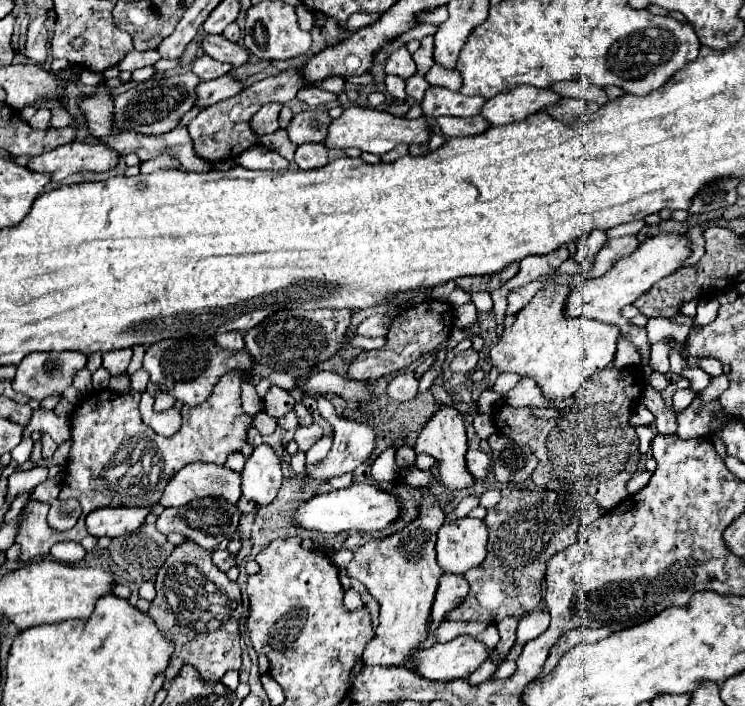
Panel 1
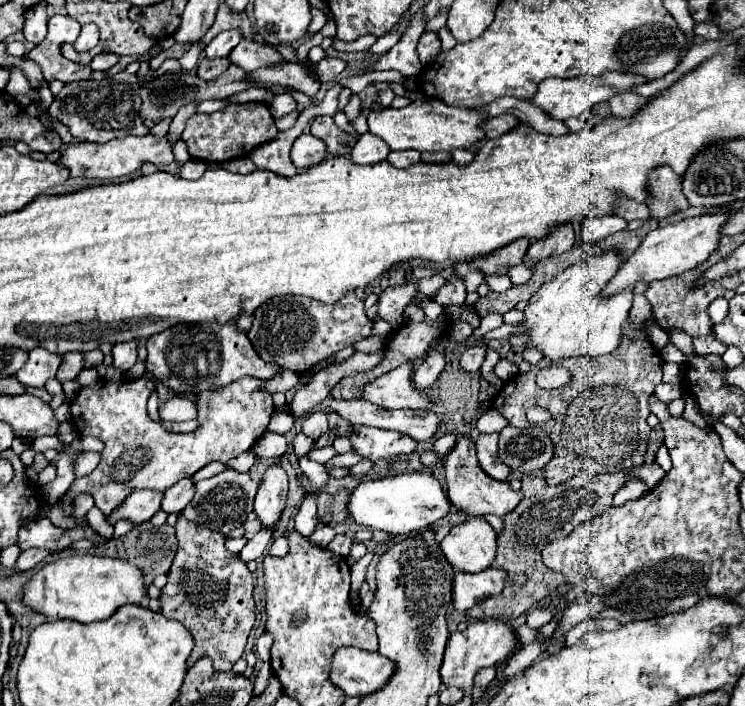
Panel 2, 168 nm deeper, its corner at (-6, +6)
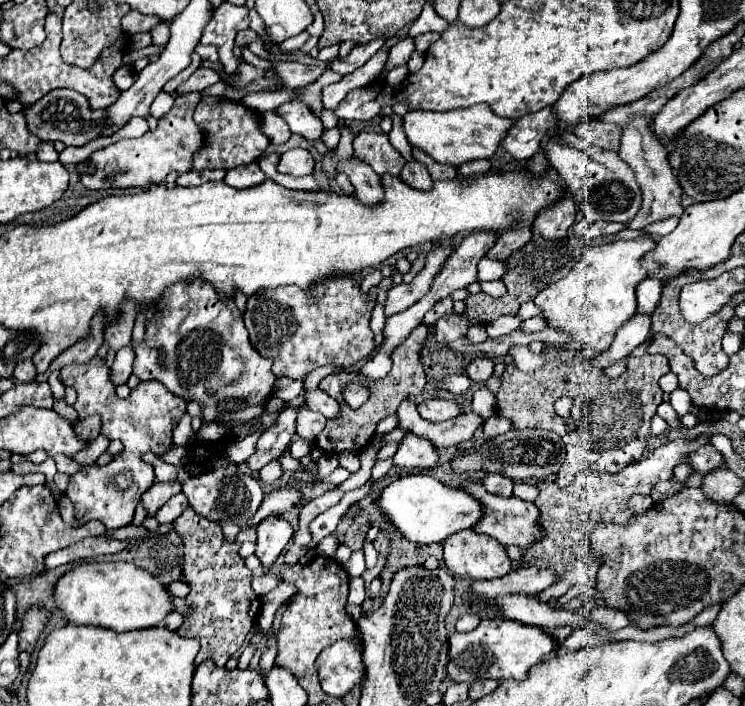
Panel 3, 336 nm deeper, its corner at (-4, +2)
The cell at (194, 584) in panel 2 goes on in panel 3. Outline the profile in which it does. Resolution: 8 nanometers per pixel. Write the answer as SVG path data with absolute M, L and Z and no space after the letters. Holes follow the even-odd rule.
M190 506L174 522L174 530L184 542L182 580L186 580L190 586L190 594L184 598L190 612L184 616L178 634L198 638L200 652L194 660L196 666L200 666L204 660L214 660L216 666L224 666L242 646L258 618L260 598L252 590L252 572L238 554L240 546L224 542L220 524L198 516Z

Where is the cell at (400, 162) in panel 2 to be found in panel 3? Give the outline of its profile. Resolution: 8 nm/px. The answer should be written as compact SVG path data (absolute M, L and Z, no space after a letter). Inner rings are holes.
M408 160L406 166L402 168L402 174L400 178L412 186L412 188L418 188L418 190L430 190L430 180L428 180L428 170L424 164L416 162L416 160Z

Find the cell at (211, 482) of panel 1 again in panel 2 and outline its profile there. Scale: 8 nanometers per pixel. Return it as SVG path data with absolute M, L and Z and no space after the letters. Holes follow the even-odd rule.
M182 478L180 482L176 482L176 486L172 486L164 492L162 510L166 514L180 514L180 510L184 510L188 506L188 502L192 500L192 494L194 494L192 478Z

